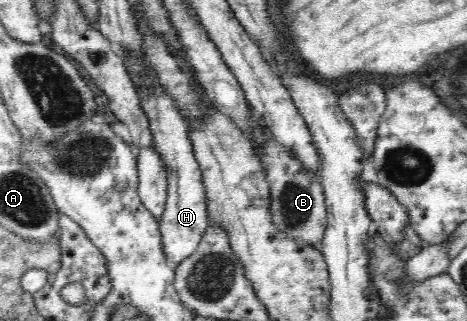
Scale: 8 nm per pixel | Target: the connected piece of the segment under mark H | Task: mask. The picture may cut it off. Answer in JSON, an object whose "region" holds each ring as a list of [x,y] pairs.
{"region":[[[147,61],[145,72],[147,73],[143,73],[143,76],[147,76],[147,80],[151,83],[145,84],[144,88],[137,86],[136,81],[132,81],[132,83],[136,85],[141,107],[149,120],[154,147],[161,154],[168,173],[168,198],[166,199],[165,213],[161,215],[159,222],[165,259],[171,266],[176,267],[189,255],[195,253],[210,223],[207,214],[206,189],[185,119],[179,114],[173,98],[167,94],[165,88],[161,87],[158,74],[149,61]]]}

